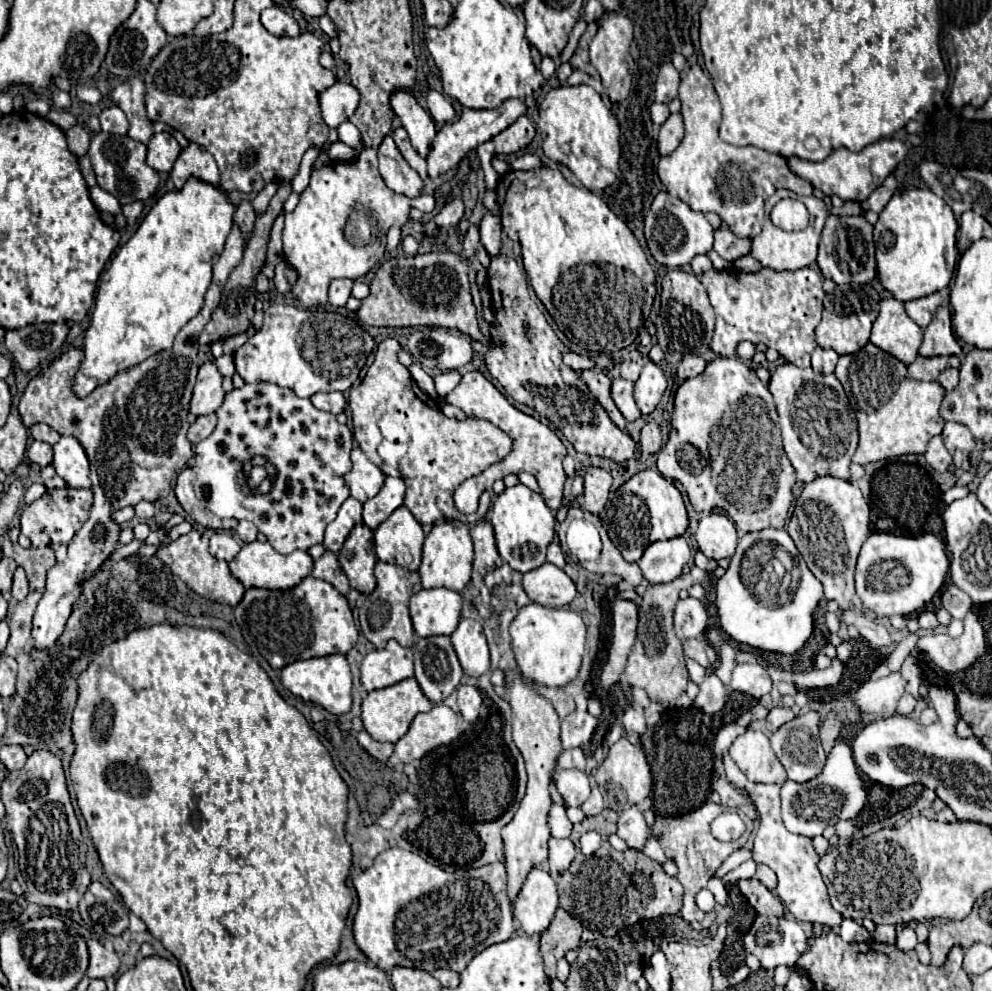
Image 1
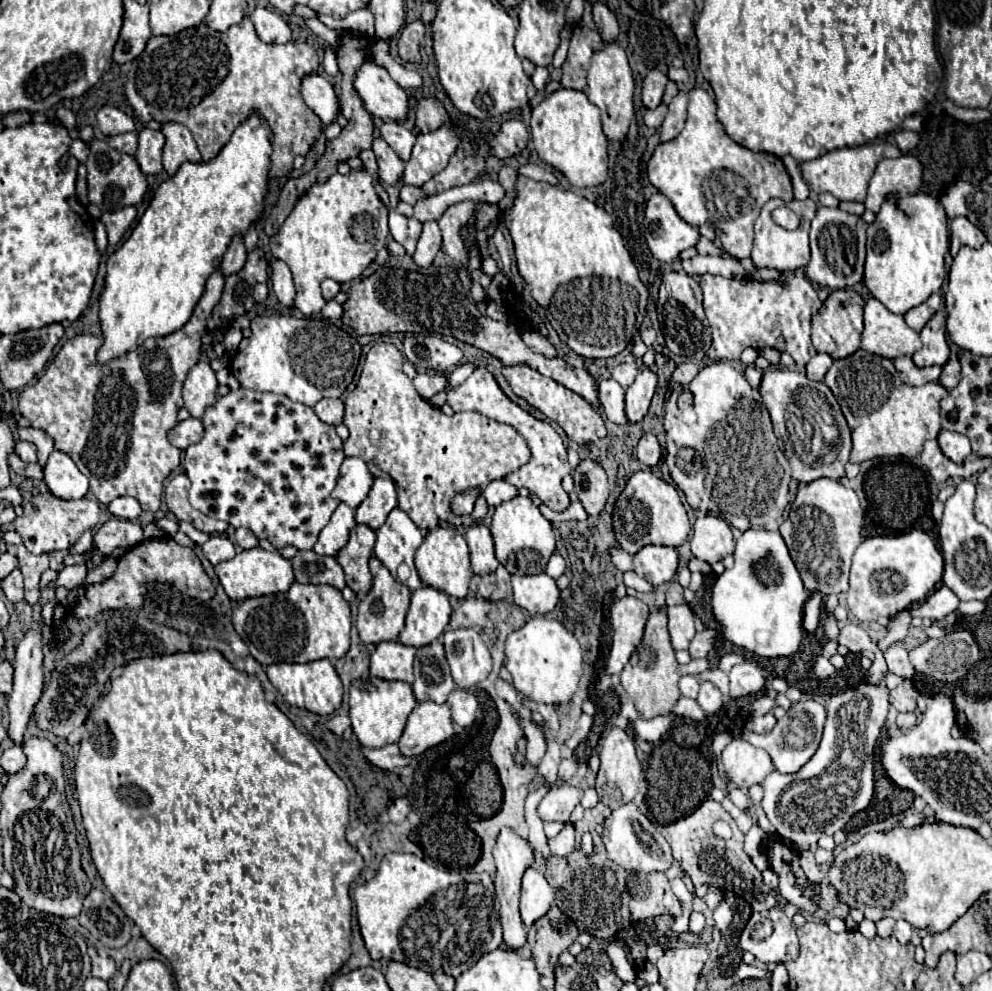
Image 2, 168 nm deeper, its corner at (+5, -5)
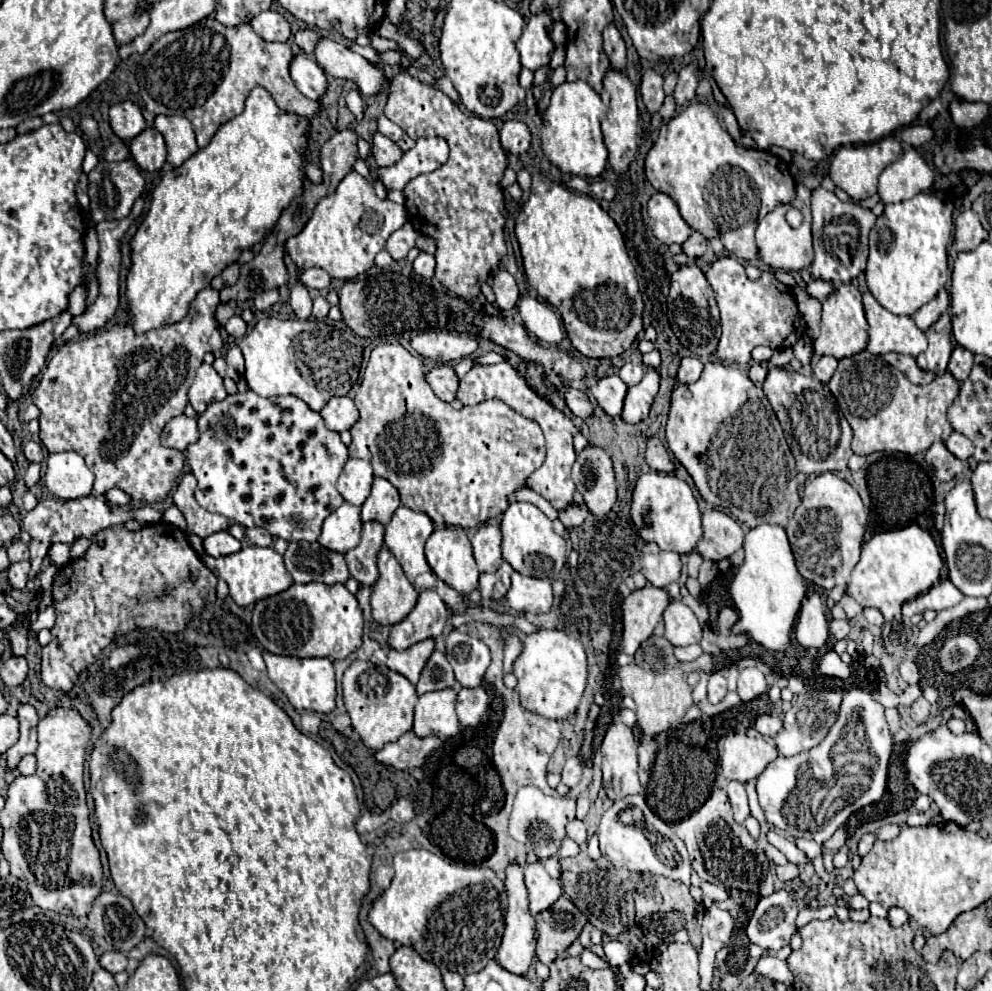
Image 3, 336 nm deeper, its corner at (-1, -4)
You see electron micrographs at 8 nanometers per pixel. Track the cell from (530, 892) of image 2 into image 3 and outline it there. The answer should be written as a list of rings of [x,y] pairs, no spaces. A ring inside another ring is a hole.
[[[539,861],[525,867],[525,885],[529,891],[529,909],[533,915],[549,909],[561,897],[559,881],[555,881]]]

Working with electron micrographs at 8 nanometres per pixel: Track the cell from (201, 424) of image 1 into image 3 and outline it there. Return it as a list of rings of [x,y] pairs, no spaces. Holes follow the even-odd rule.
[[[179,415],[175,419],[171,419],[163,431],[161,431],[161,445],[163,447],[171,447],[177,451],[185,451],[187,445],[195,443],[199,437],[197,431],[197,421],[187,417],[187,415]]]

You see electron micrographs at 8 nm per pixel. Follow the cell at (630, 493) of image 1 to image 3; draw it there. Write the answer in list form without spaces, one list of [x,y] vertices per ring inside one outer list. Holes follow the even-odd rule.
[[[651,471],[637,479],[631,503],[631,519],[641,539],[655,541],[663,551],[675,551],[681,555],[691,553],[703,537],[701,513],[691,487],[683,479],[669,473]]]

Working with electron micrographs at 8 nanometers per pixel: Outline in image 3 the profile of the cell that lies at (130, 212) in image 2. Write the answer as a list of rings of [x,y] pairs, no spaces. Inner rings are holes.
[[[143,197],[137,199],[132,207],[128,217],[121,221],[103,221],[97,223],[97,239],[99,239],[99,263],[97,263],[97,283],[99,283],[99,295],[93,301],[93,305],[89,305],[81,315],[73,317],[73,325],[77,325],[79,333],[91,333],[95,329],[101,329],[117,311],[119,307],[119,269],[121,269],[121,239],[125,235],[125,231],[129,229],[133,221],[142,214],[145,205]]]

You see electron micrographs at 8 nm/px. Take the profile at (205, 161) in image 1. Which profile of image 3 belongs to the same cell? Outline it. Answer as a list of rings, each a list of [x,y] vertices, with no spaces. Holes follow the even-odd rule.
[[[157,115],[153,127],[163,135],[167,145],[167,161],[173,167],[183,165],[183,161],[187,161],[199,149],[195,143],[195,133],[191,129],[191,123],[185,117]]]

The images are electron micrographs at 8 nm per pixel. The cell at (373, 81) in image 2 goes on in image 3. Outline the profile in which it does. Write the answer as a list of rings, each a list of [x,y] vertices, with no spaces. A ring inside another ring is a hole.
[[[319,37],[315,45],[315,59],[329,75],[355,81],[363,95],[377,95],[383,87],[385,75],[381,69],[351,51],[347,45],[329,37]]]

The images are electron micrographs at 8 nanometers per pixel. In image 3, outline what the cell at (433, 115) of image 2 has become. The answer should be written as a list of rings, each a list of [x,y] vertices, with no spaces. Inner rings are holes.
[[[399,71],[391,79],[383,111],[411,139],[435,135],[449,143],[449,159],[443,167],[417,175],[403,187],[405,208],[415,231],[437,243],[435,279],[449,293],[475,301],[481,293],[481,283],[505,257],[505,191],[499,181],[507,167],[507,155],[501,149],[499,131],[493,121],[467,115],[441,89],[413,79],[407,71]]]

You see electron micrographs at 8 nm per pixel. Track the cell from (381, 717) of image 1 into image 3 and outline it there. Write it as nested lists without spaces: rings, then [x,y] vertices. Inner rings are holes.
[[[353,661],[347,667],[341,683],[343,703],[351,717],[351,727],[361,737],[365,747],[379,751],[379,747],[399,739],[413,727],[413,709],[417,703],[417,693],[415,685],[411,685],[403,675],[387,669],[385,665]]]

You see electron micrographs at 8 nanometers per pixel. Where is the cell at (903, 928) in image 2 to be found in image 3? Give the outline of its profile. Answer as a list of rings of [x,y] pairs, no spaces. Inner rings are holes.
[[[891,907],[891,909],[887,911],[887,921],[889,921],[893,927],[901,927],[903,923],[907,923],[907,919],[909,919],[909,915],[907,915],[903,909],[899,909],[899,907]]]

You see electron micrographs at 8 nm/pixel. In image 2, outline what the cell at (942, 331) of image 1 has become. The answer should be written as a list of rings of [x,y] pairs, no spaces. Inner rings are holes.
[[[941,308],[921,330],[923,348],[913,354],[913,362],[921,366],[943,366],[949,360],[949,344],[945,336],[945,310]]]

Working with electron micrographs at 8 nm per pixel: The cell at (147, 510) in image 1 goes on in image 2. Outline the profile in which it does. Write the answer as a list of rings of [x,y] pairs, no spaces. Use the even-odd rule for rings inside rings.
[[[121,496],[121,498],[115,498],[109,506],[113,516],[117,518],[127,518],[127,520],[137,520],[139,514],[141,514],[141,506],[135,498],[129,498],[129,496]]]

